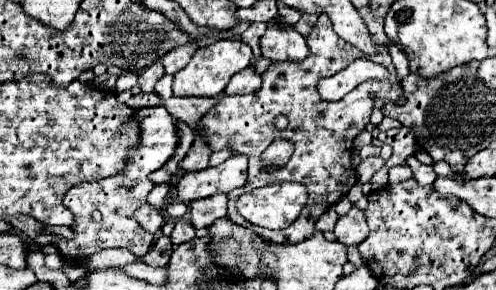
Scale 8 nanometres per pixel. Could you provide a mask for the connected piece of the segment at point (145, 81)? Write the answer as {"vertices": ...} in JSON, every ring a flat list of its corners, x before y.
{"vertices":[[156,61,154,65,150,65,148,69,144,69,144,71,140,73,140,77,138,77,140,89,142,89,144,93,152,93,156,81,158,81,162,75,164,75,164,67,162,67,160,61]]}

